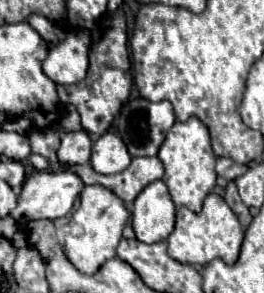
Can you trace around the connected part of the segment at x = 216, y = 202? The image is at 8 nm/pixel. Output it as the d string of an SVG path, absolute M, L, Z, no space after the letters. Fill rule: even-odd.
M210 193L204 199L204 207L200 213L194 213L186 207L180 207L176 211L176 227L168 237L168 253L170 257L182 263L200 267L208 265L212 259L222 259L224 263L232 265L238 259L242 239L244 239L244 227L240 225L234 211L226 205L226 201L220 195Z

